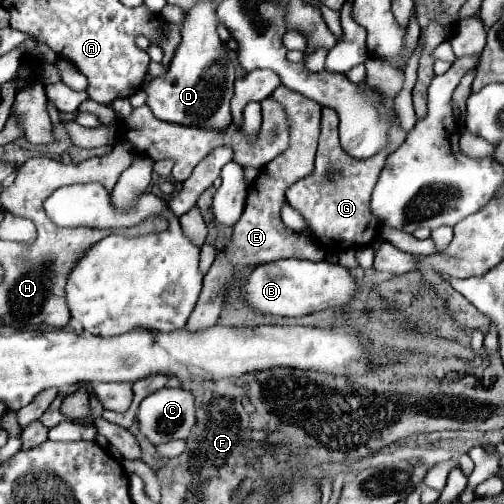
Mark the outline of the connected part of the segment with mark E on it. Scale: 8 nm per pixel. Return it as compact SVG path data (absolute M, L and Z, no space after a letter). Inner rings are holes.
M283 85L273 93L273 99L279 101L289 117L289 127L291 127L291 139L289 147L285 153L275 157L271 163L267 163L259 177L253 181L253 185L247 191L247 203L241 219L233 225L233 237L231 245L217 255L215 263L211 265L209 273L203 277L203 289L197 299L197 305L185 325L187 331L199 331L199 329L209 329L217 323L221 305L223 305L223 291L225 285L229 283L235 267L243 265L259 265L267 261L277 261L277 259L309 259L309 261L321 261L325 259L325 249L313 241L309 235L299 235L291 229L287 229L279 217L281 207L285 205L285 191L289 185L299 181L301 177L309 175L313 171L313 161L315 161L315 149L317 149L317 137L319 137L319 121L321 121L321 105L315 101L309 101L307 97L301 97L299 93L293 93L285 89Z

